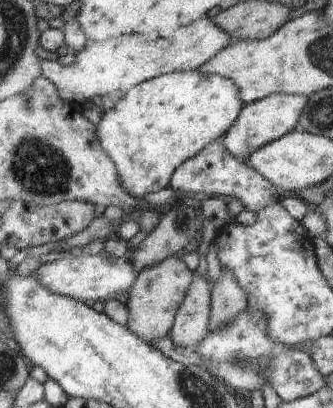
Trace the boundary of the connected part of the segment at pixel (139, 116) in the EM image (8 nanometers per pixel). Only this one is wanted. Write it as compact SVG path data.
M174 71L130 87L118 99L113 109L103 110L96 127L96 138L101 151L108 154L115 165L117 183L123 193L140 200L149 193L168 186L173 170L193 157L209 142L219 139L237 119L244 103L239 99L237 87L219 75L207 75L201 71Z

